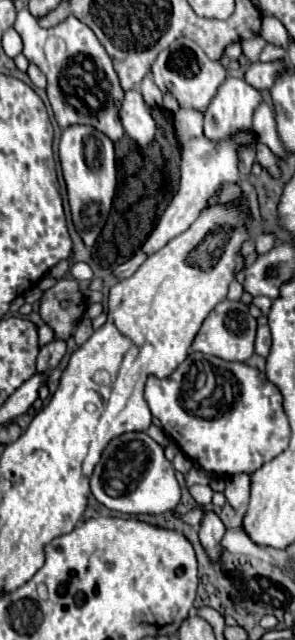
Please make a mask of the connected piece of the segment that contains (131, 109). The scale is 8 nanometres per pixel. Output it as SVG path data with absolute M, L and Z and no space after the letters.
M128 89L124 93L124 101L120 107L120 119L122 119L124 131L134 141L138 141L138 145L148 145L154 139L156 123L138 89Z

